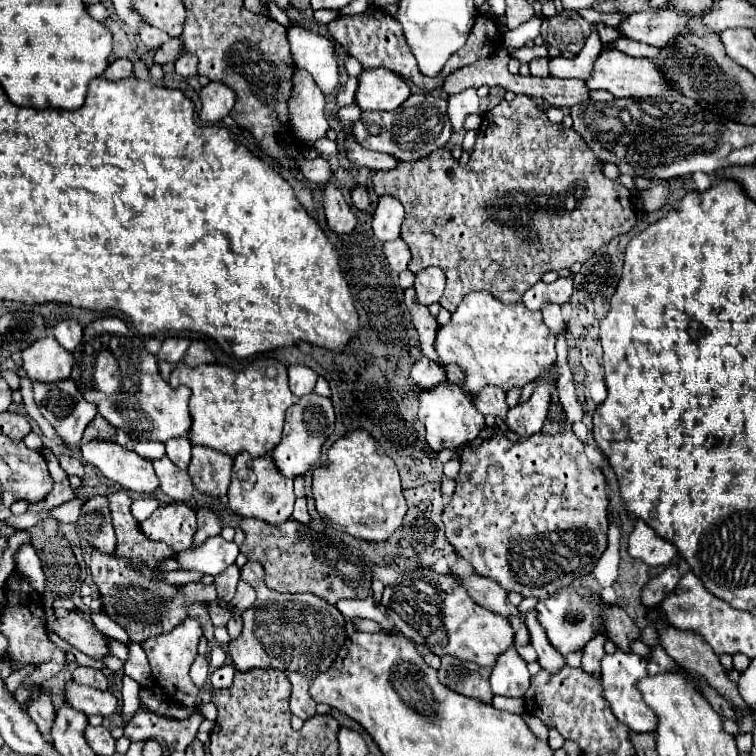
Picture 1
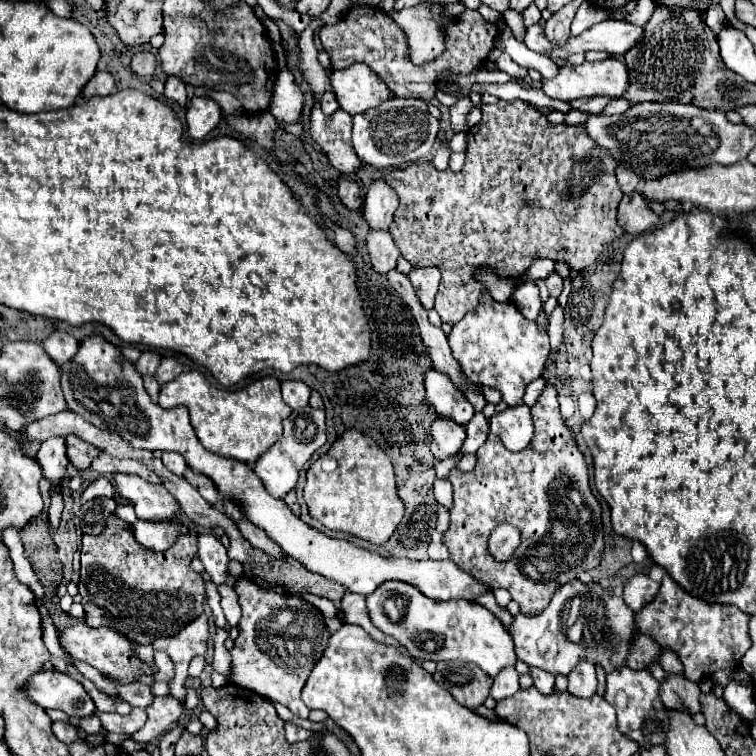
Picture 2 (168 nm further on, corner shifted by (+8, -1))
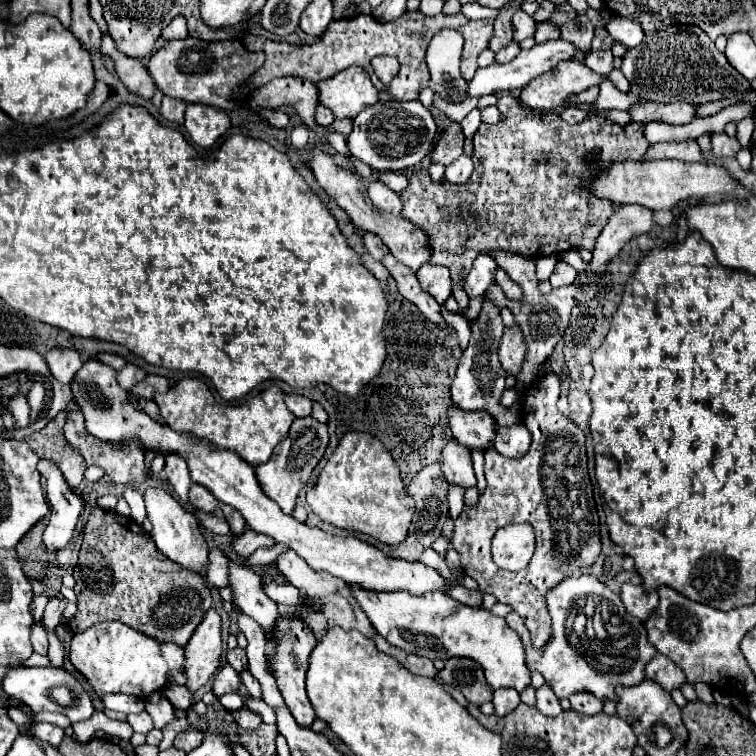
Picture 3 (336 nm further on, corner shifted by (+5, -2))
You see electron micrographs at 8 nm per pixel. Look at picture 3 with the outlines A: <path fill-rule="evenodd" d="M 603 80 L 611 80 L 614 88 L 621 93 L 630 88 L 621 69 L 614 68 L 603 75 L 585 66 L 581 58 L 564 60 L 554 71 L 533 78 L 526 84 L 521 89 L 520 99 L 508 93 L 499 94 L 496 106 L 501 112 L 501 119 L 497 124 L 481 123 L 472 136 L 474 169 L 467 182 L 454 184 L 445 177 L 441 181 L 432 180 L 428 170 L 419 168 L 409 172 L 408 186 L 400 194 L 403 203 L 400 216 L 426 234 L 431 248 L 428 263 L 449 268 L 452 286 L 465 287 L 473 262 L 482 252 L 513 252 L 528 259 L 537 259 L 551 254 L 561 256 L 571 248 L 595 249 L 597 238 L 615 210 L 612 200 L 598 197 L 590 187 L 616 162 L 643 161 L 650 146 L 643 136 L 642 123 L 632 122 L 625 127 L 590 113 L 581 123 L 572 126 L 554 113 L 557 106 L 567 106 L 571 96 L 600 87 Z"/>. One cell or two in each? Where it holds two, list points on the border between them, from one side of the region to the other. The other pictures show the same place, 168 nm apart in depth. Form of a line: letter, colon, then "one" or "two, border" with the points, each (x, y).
A: two, border (520, 99), (525, 106), (541, 111), (553, 112)

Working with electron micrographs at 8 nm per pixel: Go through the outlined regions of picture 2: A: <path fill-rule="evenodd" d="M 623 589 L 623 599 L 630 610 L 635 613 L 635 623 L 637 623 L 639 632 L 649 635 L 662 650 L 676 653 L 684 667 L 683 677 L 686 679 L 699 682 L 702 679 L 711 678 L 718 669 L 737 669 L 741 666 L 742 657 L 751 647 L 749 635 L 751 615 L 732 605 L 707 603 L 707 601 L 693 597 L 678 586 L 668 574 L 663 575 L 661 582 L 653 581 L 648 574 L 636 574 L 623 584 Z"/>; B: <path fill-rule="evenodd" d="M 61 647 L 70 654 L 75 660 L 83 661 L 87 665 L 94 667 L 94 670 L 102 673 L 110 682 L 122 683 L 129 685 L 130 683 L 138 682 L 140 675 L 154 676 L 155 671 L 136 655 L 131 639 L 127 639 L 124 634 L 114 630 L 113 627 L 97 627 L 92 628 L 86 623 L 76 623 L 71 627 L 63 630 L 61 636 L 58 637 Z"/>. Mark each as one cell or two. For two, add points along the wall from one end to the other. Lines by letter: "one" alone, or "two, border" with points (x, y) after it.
A: two, border (661, 582), (657, 593), (635, 614)
B: one

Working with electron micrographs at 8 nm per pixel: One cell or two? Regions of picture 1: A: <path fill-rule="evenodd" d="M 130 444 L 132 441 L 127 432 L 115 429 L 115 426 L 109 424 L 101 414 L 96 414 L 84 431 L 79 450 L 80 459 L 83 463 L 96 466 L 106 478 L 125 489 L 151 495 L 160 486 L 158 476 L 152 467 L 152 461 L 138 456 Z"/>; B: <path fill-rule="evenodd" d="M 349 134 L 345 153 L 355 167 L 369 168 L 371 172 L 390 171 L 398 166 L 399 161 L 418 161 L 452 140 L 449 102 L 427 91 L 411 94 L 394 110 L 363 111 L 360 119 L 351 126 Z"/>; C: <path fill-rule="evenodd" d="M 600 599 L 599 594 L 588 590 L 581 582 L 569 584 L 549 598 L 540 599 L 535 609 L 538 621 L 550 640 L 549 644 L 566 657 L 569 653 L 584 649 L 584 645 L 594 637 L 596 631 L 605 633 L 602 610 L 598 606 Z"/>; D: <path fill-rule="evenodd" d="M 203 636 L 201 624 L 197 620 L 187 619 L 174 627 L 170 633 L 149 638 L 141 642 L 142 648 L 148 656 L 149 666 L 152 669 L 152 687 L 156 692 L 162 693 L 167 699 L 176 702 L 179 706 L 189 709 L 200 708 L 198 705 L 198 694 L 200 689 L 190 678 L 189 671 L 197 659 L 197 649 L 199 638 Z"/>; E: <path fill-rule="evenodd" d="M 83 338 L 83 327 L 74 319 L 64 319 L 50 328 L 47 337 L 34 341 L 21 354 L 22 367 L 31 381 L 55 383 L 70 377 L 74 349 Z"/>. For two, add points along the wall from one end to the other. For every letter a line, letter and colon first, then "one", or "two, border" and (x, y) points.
A: two, border (81, 445), (88, 440), (98, 439), (116, 441), (119, 444), (129, 446)
B: two, border (350, 136), (367, 149), (384, 151), (399, 160)
C: one
D: one
E: two, border (50, 334), (63, 347), (72, 352)

